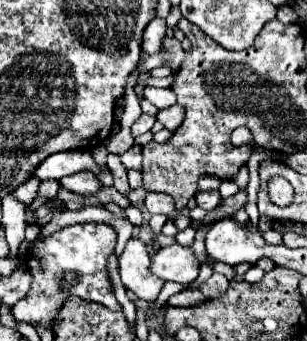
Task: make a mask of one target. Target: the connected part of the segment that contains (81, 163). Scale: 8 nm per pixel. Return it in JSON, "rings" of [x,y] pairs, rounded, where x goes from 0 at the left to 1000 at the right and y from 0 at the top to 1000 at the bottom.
{"rings":[[[202,443],[182,455],[163,455],[124,496],[117,513],[124,525],[195,525],[208,513],[241,513],[261,501],[306,507],[339,548],[365,543],[365,501],[352,484],[326,484],[300,466],[300,443]]]}

